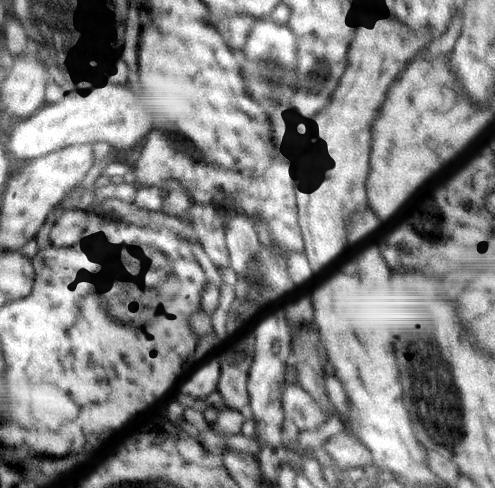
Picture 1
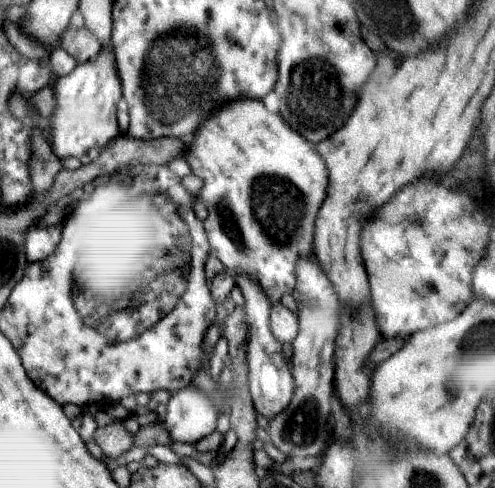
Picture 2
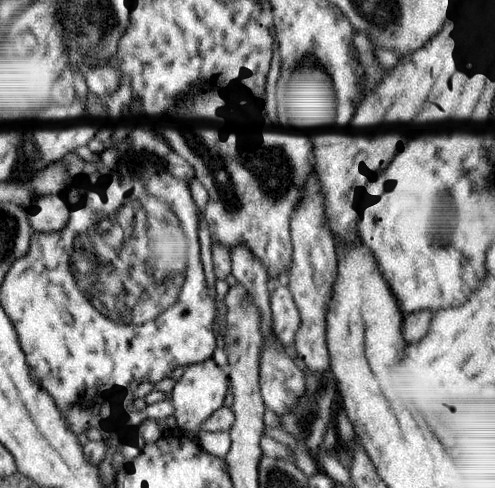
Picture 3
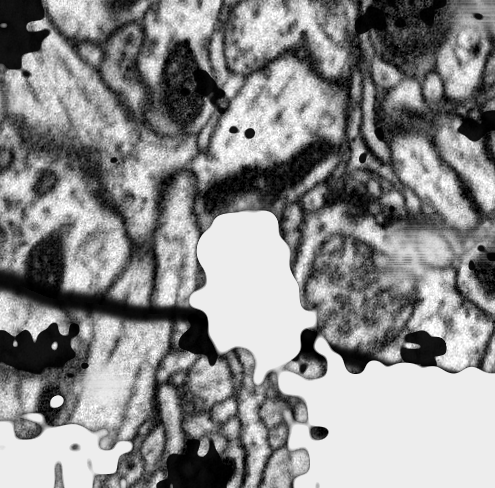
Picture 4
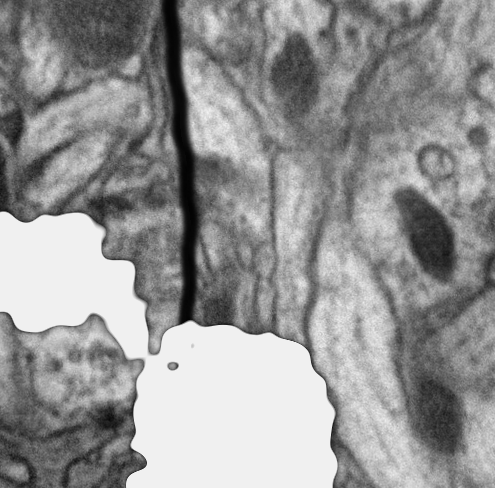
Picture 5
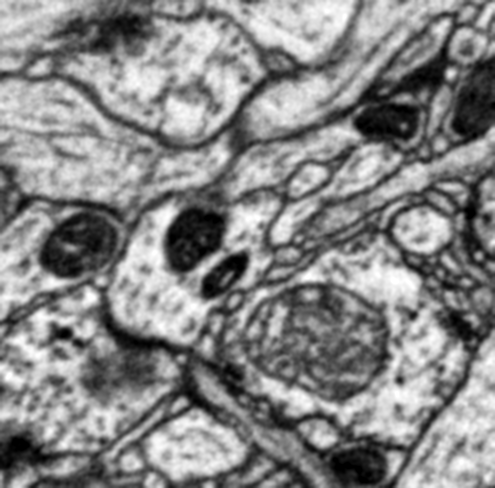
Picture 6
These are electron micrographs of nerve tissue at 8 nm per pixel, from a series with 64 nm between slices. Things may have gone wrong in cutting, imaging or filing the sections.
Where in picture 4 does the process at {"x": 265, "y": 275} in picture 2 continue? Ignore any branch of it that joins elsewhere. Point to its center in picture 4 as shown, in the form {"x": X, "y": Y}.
{"x": 284, "y": 132}

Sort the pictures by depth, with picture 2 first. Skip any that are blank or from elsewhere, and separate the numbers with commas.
2, 6, 3, 4, 5, 1

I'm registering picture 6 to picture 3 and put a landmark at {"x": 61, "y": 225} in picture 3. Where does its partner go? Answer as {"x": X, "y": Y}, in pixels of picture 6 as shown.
{"x": 321, "y": 415}

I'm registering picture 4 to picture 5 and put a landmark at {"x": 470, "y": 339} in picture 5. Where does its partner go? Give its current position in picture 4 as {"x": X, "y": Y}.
{"x": 22, "y": 312}

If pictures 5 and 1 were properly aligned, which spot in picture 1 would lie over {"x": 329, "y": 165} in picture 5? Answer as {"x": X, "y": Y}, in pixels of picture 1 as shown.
{"x": 351, "y": 175}

